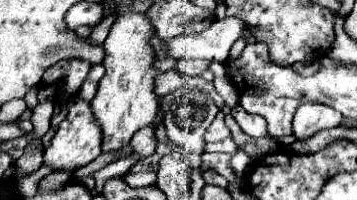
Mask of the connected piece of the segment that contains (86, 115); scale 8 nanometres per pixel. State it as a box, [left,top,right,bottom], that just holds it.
[45,93,101,171]

